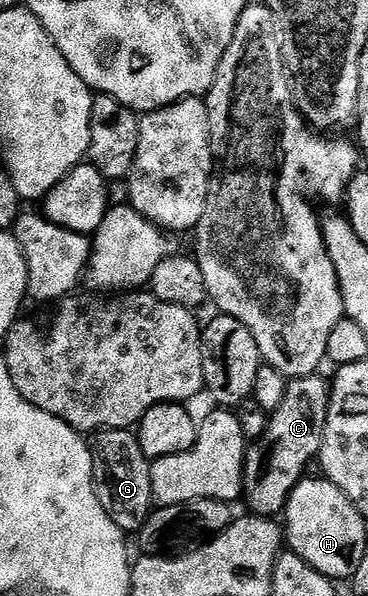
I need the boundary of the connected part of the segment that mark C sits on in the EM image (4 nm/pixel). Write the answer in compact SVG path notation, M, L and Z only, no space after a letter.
M317 373L315 375L303 375L302 377L298 377L297 379L288 379L287 387L285 389L285 397L282 398L282 403L278 405L276 409L274 409L268 416L268 424L266 425L266 433L260 439L251 440L247 444L246 450L244 452L244 489L242 492L243 502L248 502L247 510L254 515L262 515L265 517L276 517L287 508L288 498L290 497L290 493L300 484L300 480L305 478L308 466L313 466L314 460L319 456L320 446L322 445L322 441L324 440L324 422L326 421L326 417L328 416L328 402L330 401L330 397L332 396L332 388L330 386L329 380L327 378L323 379L323 374Z

